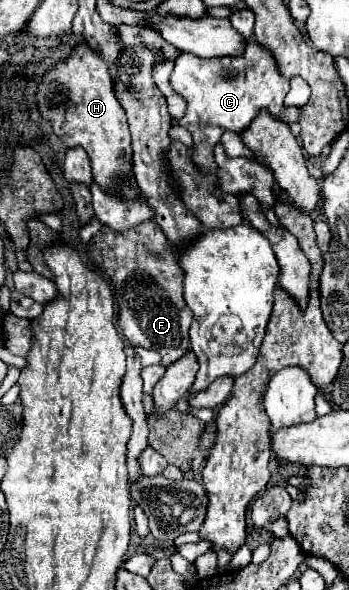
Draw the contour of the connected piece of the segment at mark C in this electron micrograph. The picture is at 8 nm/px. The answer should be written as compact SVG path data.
M257 43L247 45L247 55L243 57L215 57L201 59L197 55L181 53L175 59L175 69L169 77L175 93L187 101L187 111L181 117L181 127L193 135L191 159L199 173L217 173L213 159L213 149L219 143L223 131L243 133L261 109L267 109L275 119L291 125L301 117L301 107L287 107L285 95L289 91L289 81L275 71L275 59L263 51Z

